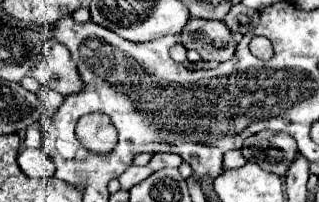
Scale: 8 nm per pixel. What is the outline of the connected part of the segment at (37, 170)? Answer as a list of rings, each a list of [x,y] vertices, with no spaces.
[[[24,149],[18,155],[18,165],[26,177],[44,179],[54,175],[54,163],[46,157],[46,149]]]

